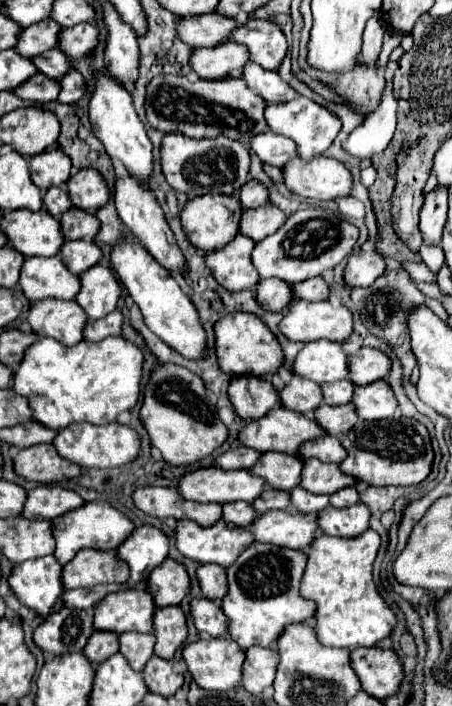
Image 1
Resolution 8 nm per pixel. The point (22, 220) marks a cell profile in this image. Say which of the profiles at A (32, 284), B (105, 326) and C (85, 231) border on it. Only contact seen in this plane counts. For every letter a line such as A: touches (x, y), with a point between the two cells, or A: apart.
A: touches (41, 256)
B: apart
C: touches (60, 230)

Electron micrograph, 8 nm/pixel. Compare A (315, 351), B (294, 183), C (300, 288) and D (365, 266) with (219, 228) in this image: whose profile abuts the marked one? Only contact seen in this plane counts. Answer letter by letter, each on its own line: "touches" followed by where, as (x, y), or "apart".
A: apart
B: apart
C: apart
D: apart

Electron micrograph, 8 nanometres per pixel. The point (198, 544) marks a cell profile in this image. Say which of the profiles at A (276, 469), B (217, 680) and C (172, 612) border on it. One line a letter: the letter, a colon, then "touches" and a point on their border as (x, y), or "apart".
A: apart
B: apart
C: apart

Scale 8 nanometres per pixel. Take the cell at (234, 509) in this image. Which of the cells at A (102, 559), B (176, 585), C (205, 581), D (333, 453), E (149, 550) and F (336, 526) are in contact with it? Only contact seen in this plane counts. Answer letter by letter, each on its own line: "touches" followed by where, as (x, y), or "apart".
A: apart
B: apart
C: apart
D: apart
E: apart
F: apart

